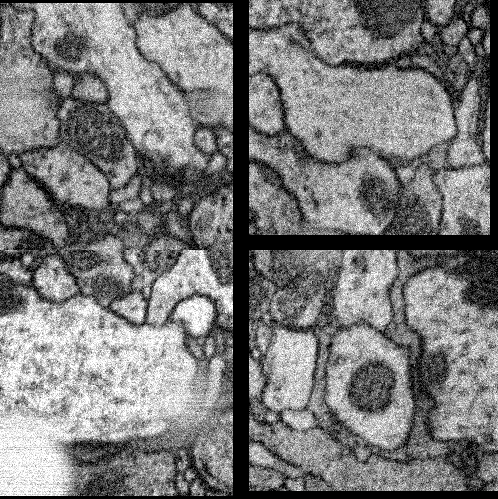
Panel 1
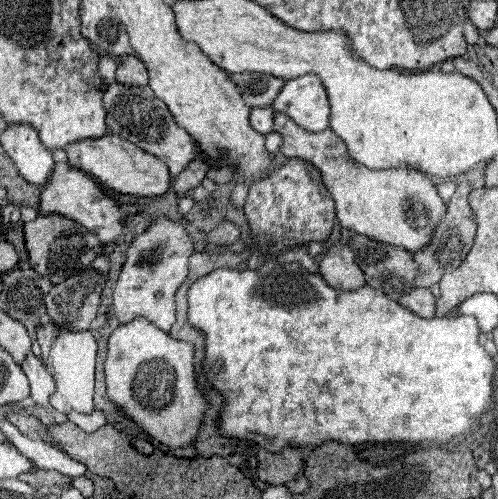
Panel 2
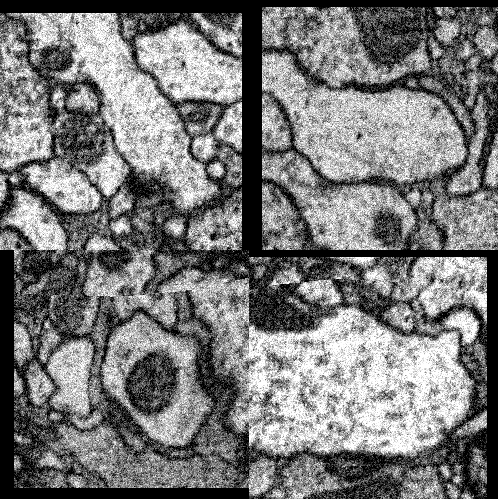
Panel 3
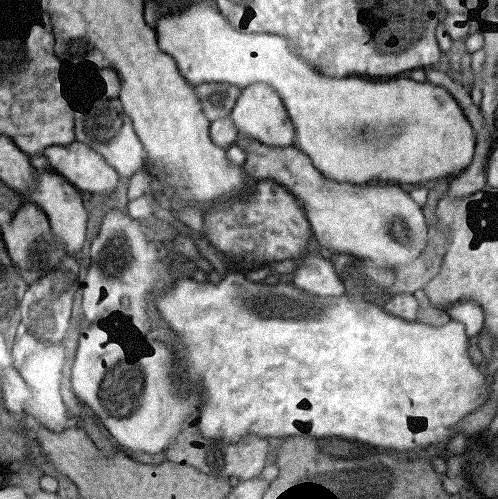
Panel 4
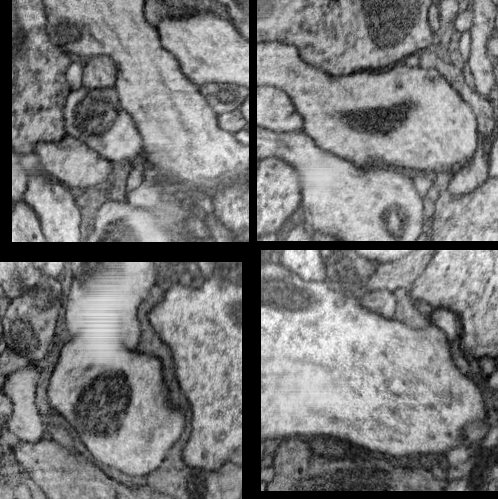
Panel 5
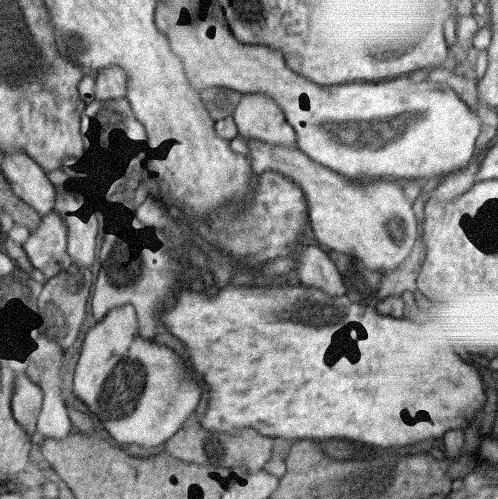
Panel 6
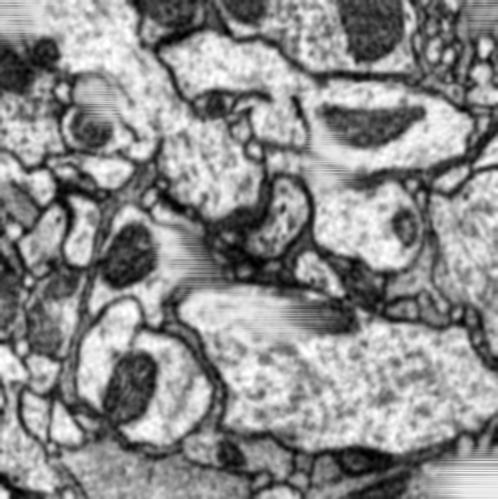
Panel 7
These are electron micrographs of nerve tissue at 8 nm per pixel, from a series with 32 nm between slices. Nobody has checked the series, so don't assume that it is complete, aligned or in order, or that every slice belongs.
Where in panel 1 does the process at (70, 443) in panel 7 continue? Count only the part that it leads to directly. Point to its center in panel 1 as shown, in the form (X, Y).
(290, 366)

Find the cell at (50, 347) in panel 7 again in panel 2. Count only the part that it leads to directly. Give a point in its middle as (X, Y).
(72, 305)

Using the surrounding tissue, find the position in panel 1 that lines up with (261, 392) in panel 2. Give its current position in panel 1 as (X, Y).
(481, 391)

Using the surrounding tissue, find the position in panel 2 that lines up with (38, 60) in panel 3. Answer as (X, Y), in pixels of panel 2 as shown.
(89, 32)

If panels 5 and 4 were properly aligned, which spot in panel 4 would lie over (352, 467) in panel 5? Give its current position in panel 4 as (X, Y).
(357, 466)

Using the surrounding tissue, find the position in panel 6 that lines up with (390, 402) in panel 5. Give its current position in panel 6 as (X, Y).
(398, 396)

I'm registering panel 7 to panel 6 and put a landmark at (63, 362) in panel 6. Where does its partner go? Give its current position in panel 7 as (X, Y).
(62, 371)

